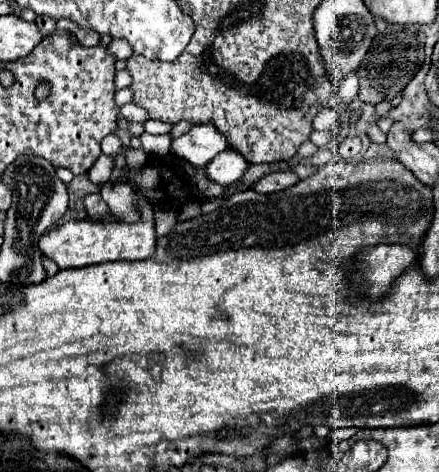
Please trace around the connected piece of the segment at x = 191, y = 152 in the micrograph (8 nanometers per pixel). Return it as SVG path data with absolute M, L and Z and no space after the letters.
M196 124L186 134L172 142L170 152L190 162L192 166L206 166L214 156L228 150L228 140L214 128L214 124Z

